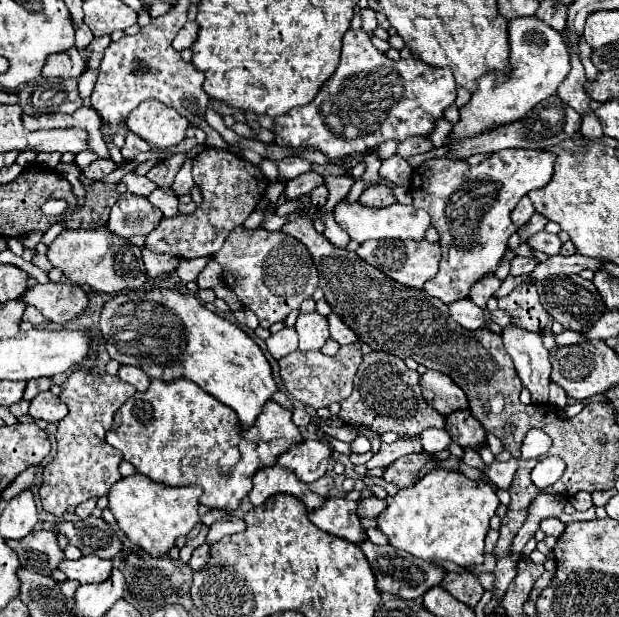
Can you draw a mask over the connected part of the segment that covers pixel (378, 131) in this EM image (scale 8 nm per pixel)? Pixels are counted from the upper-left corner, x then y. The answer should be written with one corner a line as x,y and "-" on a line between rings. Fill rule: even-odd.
349,29
343,37
341,63
333,77
321,87
317,97
309,105
291,109
287,115
275,119
275,143
281,147
313,147
329,159
343,159
351,153
369,153
389,139
405,141
411,137
429,137
437,119
441,119
445,109
455,103
455,93
451,69
433,69
413,57
391,61
373,47
367,33
361,29

